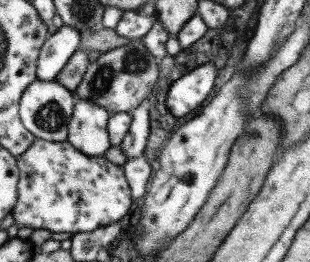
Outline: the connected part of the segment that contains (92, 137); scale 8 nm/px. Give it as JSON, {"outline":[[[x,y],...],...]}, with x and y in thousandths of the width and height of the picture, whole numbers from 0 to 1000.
{"outline":[[[245,378],[223,538],[271,588],[339,592],[365,553],[348,496],[361,435],[300,382]]]}

